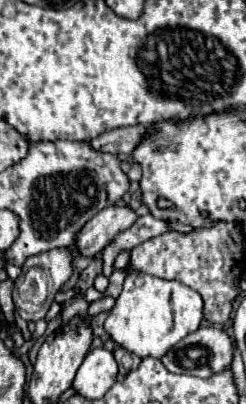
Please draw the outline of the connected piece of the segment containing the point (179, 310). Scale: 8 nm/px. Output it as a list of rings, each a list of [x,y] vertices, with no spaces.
[[[130,273],[124,281],[124,289],[118,295],[114,309],[104,321],[104,329],[110,339],[122,349],[136,353],[138,357],[166,355],[180,339],[196,331],[202,323],[202,297],[190,287],[178,281],[166,281],[148,273]]]

